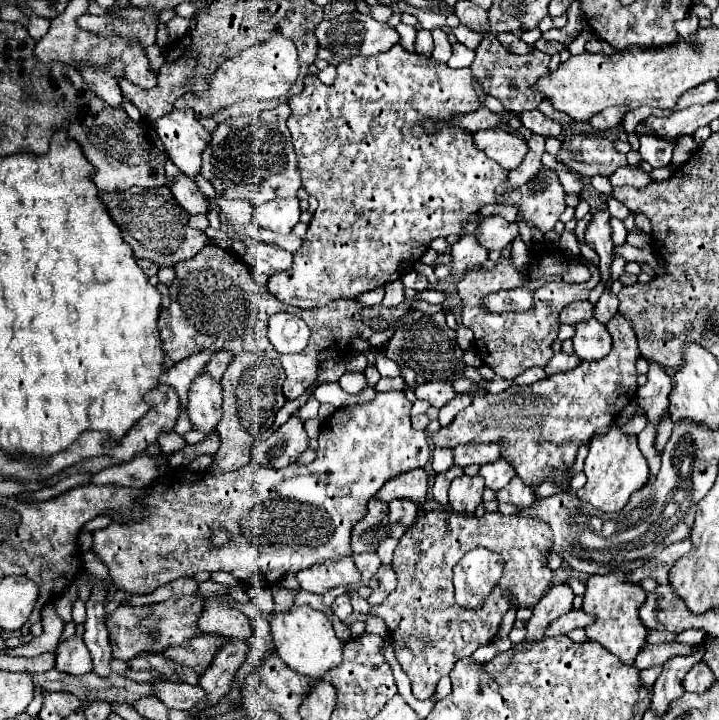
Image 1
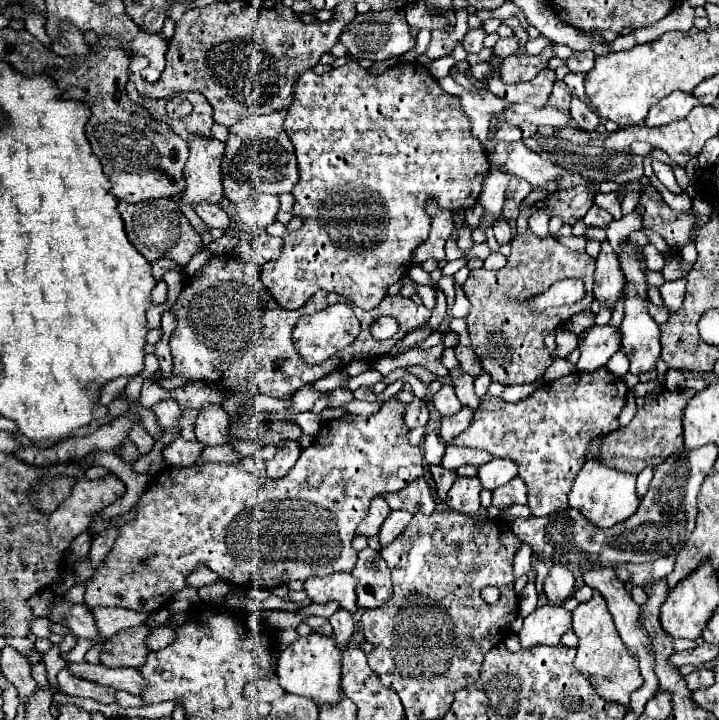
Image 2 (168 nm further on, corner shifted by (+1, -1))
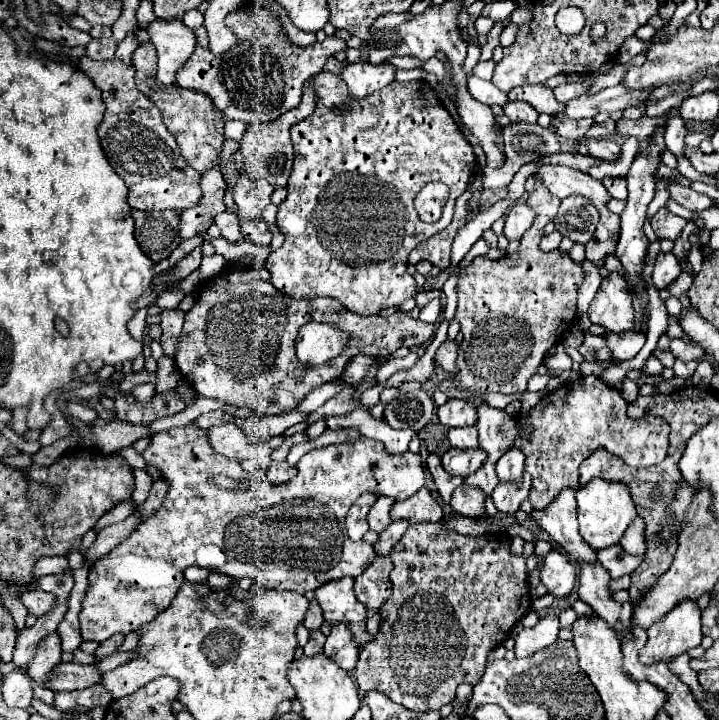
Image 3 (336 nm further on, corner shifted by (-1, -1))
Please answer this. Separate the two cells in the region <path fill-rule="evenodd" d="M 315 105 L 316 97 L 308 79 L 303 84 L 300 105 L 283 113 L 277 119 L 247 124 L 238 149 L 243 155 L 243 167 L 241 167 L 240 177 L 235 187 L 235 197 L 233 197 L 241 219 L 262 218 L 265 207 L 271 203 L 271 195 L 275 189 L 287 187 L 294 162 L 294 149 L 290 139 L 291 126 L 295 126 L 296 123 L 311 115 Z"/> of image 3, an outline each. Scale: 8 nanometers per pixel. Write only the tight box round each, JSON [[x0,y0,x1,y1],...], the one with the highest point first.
[[238,79,316,188],[235,174,275,219]]

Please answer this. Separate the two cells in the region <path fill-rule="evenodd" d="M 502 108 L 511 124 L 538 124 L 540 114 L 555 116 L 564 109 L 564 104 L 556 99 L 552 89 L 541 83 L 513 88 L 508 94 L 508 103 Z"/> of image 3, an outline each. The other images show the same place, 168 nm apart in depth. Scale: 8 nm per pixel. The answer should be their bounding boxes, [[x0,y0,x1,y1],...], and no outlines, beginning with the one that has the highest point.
[[508,83,564,116],[502,101,540,124]]

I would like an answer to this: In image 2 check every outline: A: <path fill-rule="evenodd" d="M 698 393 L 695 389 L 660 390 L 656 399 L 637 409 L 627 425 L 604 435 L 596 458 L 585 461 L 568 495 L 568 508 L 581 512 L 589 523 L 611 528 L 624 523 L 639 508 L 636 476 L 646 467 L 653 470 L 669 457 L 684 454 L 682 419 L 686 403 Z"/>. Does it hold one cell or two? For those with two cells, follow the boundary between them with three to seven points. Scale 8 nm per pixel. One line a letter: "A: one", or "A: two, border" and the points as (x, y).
A: two, border (595, 458), (602, 464), (635, 476)

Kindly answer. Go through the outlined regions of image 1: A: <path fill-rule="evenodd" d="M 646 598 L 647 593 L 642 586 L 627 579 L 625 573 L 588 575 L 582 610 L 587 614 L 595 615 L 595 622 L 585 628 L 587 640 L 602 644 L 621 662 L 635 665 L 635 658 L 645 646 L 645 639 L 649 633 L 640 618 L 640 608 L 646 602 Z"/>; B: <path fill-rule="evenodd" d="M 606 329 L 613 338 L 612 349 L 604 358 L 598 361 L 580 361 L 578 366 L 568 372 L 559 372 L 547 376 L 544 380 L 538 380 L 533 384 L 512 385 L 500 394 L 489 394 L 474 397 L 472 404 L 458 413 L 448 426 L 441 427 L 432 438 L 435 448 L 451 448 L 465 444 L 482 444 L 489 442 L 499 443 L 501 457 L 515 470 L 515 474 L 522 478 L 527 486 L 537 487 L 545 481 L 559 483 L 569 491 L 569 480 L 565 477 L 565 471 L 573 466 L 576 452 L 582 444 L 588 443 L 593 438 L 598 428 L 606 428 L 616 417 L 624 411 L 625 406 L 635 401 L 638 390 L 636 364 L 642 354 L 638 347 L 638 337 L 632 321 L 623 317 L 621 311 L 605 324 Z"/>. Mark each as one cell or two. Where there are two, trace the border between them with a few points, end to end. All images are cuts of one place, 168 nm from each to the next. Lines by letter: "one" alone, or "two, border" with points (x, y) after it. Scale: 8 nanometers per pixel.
A: one
B: one

